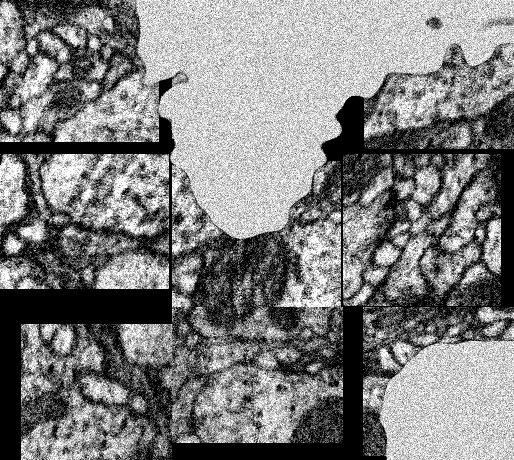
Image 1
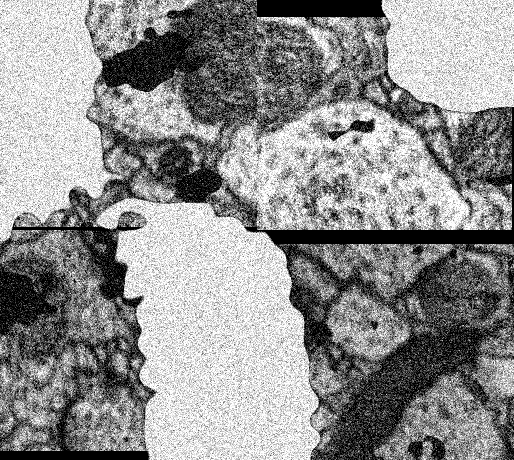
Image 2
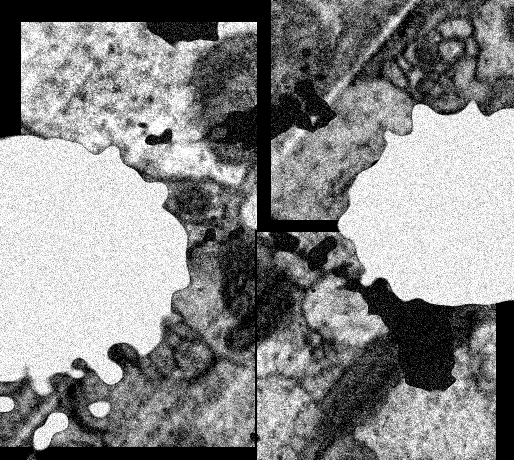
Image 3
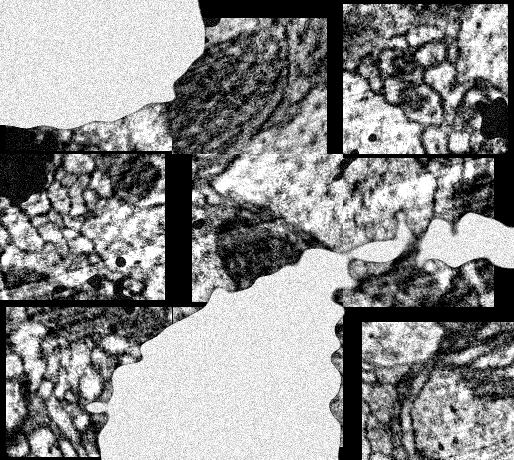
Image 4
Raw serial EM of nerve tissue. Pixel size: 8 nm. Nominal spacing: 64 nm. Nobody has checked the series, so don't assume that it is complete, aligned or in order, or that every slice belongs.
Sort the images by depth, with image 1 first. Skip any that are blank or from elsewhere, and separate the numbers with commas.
1, 4, 3, 2

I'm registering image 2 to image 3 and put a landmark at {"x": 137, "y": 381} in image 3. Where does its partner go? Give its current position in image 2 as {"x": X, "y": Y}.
{"x": 127, "y": 402}

